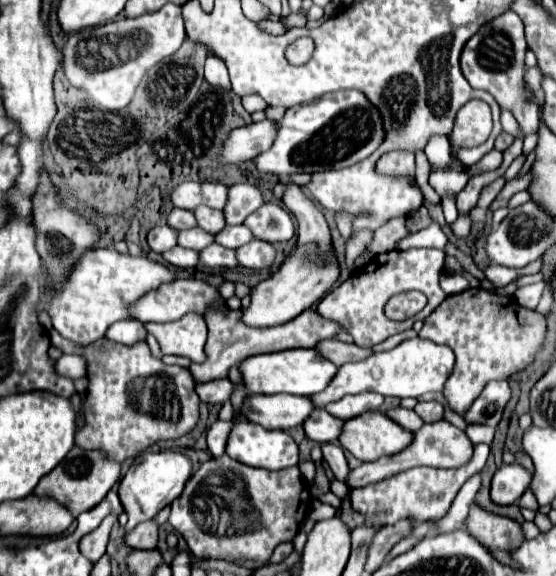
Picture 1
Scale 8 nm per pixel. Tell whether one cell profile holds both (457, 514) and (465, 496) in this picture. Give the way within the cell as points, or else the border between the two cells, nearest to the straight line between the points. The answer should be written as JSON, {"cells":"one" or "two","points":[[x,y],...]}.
{"cells":"one","points":[[460,505]]}

